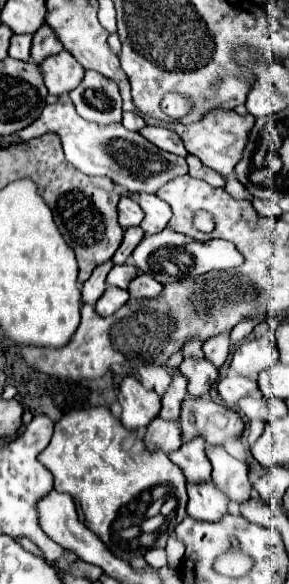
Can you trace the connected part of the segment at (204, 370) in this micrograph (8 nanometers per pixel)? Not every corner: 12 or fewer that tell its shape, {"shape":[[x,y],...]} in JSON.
{"shape":[[184,358],[190,396],[206,396],[218,368],[206,358]]}

